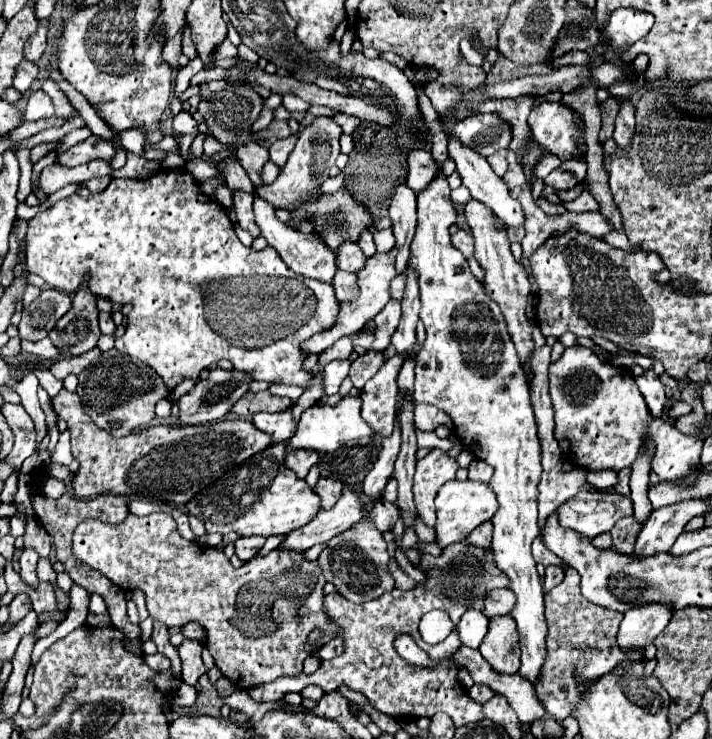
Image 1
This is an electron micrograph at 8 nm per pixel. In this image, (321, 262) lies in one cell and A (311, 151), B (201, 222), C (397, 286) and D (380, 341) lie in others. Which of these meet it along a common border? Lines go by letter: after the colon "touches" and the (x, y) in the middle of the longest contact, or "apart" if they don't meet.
A: touches (264, 200)
B: touches (295, 271)
C: apart
D: apart

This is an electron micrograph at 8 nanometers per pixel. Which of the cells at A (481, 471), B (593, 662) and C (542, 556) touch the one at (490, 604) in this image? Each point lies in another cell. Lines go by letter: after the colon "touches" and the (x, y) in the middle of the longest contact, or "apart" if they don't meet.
A: apart
B: apart
C: apart

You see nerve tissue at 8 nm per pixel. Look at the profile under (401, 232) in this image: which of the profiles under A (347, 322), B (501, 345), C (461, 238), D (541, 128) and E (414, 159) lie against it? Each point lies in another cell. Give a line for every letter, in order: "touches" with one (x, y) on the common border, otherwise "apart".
A: touches (395, 259)
B: touches (414, 231)
C: apart
D: apart
E: touches (410, 189)

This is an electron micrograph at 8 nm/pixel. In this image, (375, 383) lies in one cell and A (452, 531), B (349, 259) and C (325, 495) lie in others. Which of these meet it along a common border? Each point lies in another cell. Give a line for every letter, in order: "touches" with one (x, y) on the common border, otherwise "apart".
A: apart
B: apart
C: apart

